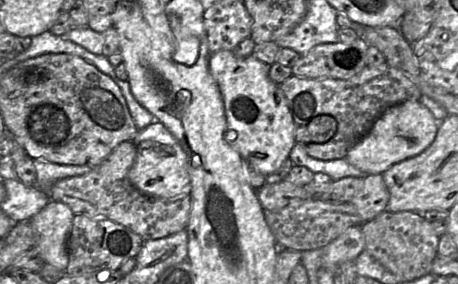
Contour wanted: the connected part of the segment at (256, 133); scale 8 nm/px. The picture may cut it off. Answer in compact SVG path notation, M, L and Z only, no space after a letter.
M230 50L211 53L208 59L208 66L222 95L227 130L233 130L237 133L236 139L230 141L229 144L260 174L265 177L272 174L289 157L296 141L295 124L291 111L281 88L268 75L269 66L259 61L254 54L239 58Z

